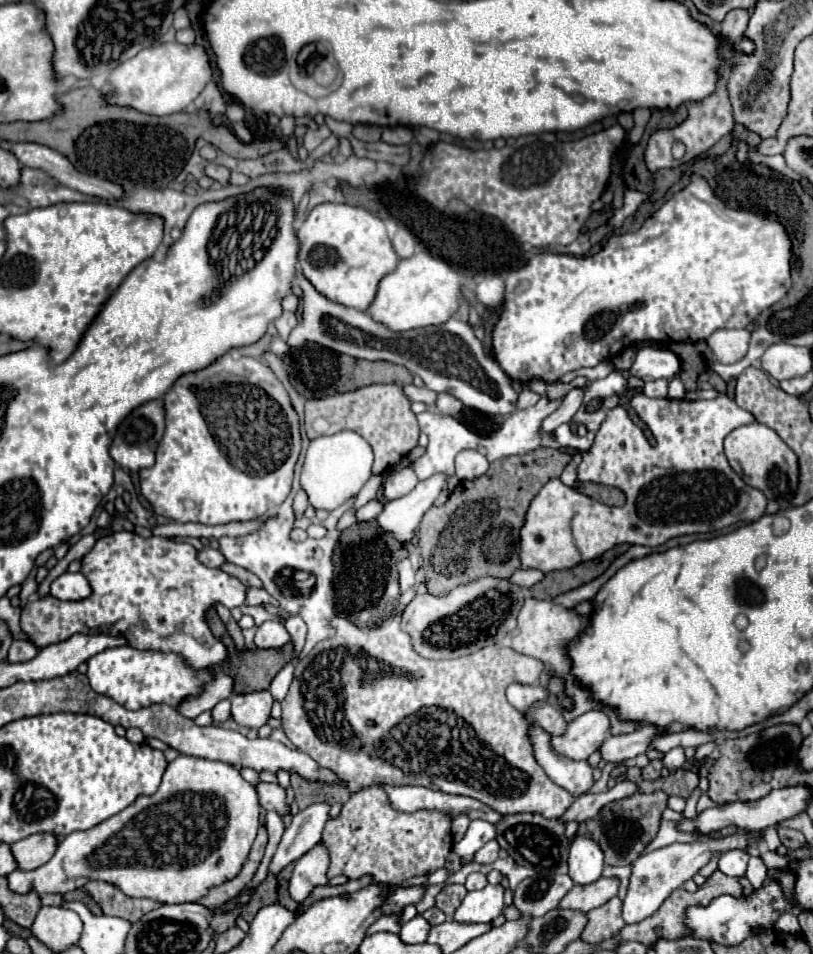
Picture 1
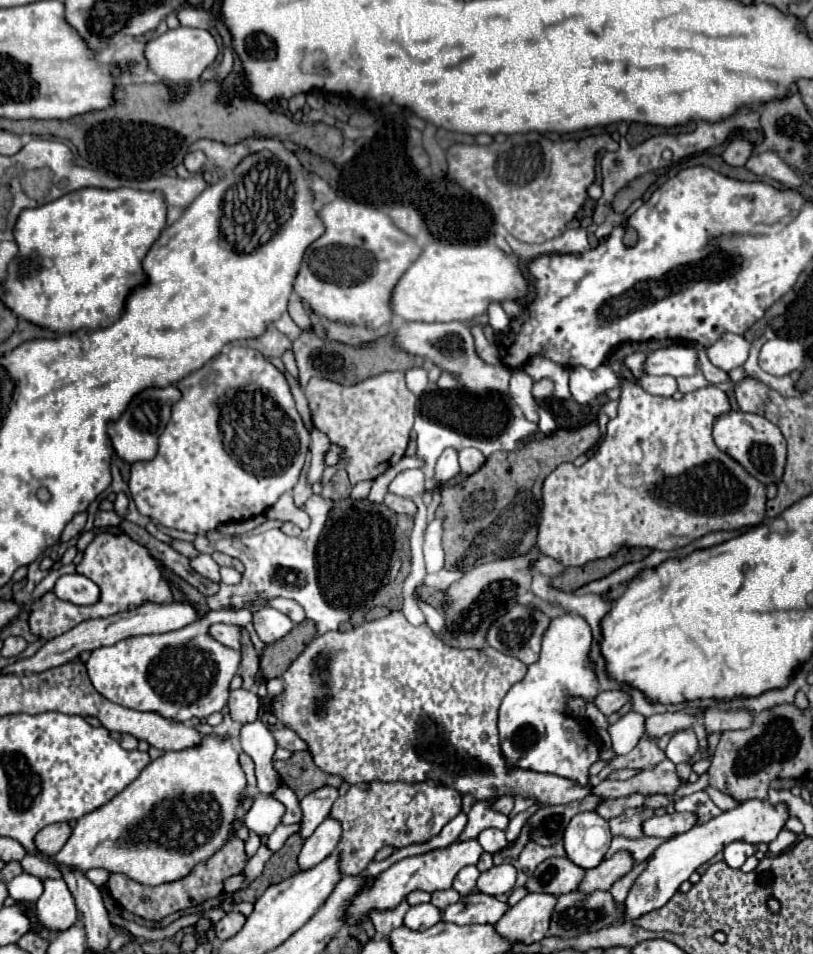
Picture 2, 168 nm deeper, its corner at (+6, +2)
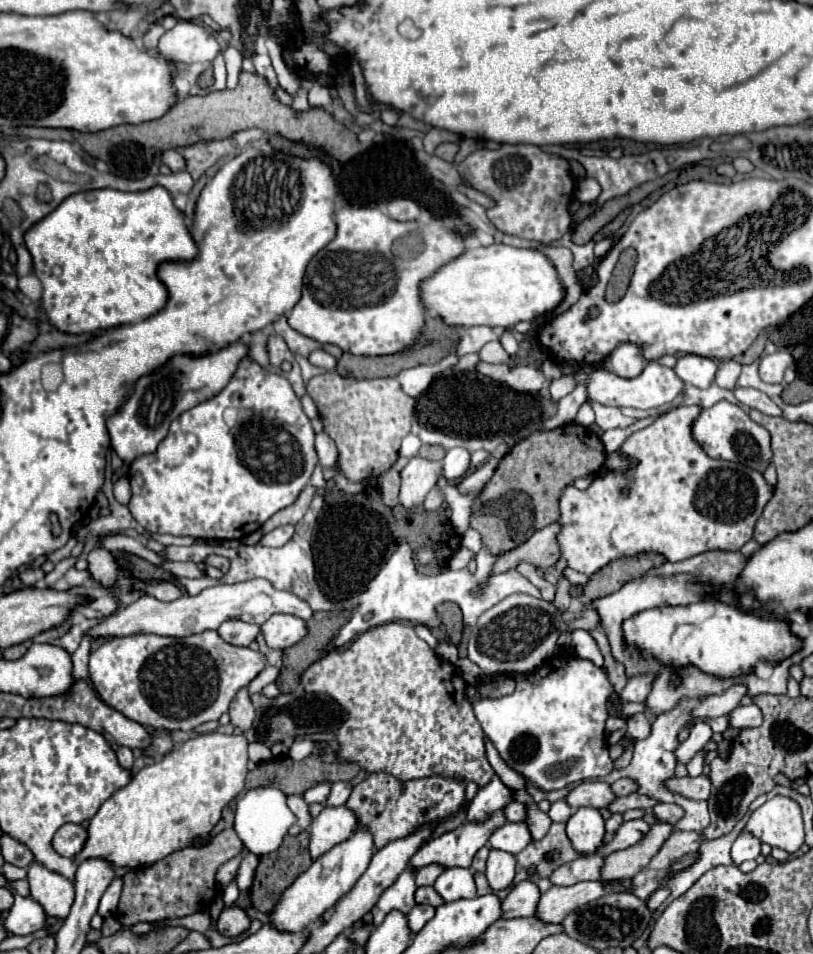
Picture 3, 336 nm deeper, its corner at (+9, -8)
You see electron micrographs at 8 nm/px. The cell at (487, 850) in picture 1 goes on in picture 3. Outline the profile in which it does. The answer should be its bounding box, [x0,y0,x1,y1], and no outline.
[488,822,532,854]

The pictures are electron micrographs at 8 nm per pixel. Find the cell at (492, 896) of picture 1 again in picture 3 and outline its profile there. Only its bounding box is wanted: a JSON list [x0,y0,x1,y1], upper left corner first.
[486,848,516,892]

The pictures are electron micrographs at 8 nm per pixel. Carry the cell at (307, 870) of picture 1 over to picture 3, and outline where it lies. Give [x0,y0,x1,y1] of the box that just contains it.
[310,804,358,858]

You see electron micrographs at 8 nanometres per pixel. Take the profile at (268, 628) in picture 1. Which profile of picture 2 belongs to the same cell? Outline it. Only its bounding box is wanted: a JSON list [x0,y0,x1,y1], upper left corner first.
[253,608,293,644]

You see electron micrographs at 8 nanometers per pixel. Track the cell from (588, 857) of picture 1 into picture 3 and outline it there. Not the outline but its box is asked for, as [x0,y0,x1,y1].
[566,806,604,856]

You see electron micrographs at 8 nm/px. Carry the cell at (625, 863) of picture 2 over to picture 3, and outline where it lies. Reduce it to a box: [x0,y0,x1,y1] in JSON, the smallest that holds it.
[602,820,672,878]

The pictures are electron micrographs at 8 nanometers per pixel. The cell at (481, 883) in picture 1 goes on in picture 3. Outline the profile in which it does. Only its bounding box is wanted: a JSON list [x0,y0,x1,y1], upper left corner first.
[434,868,476,902]

